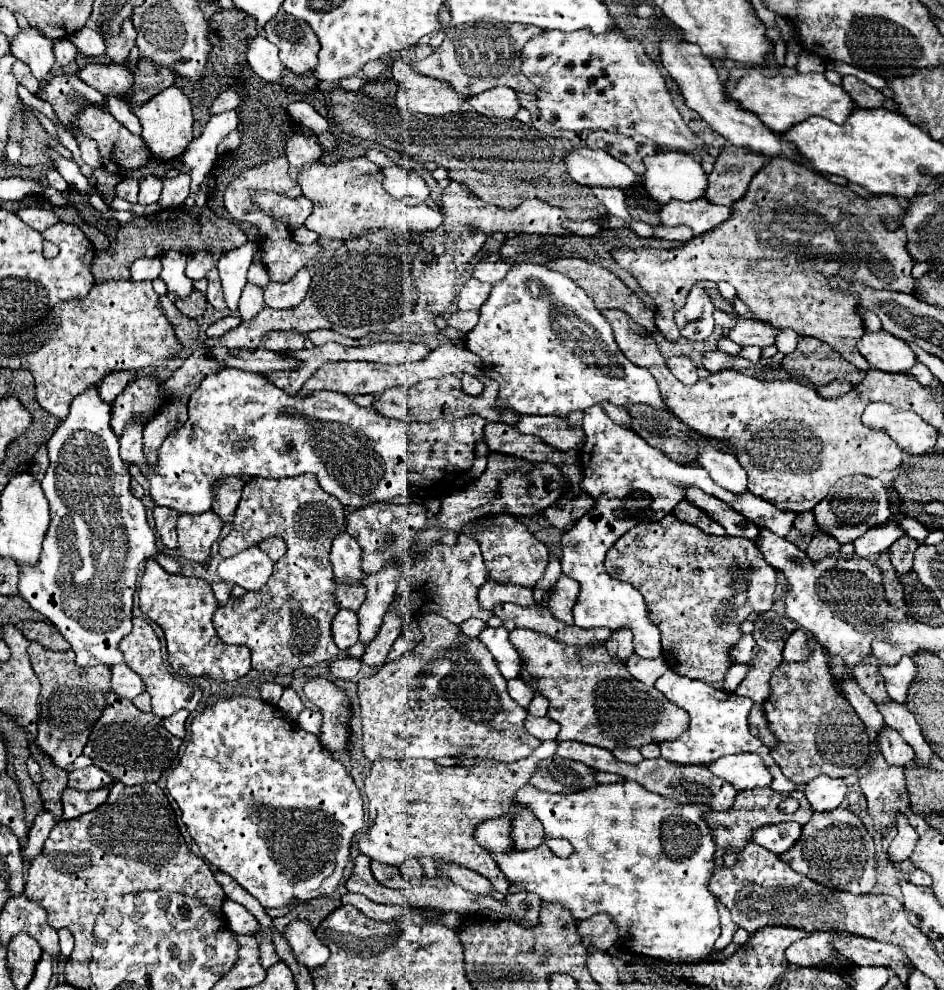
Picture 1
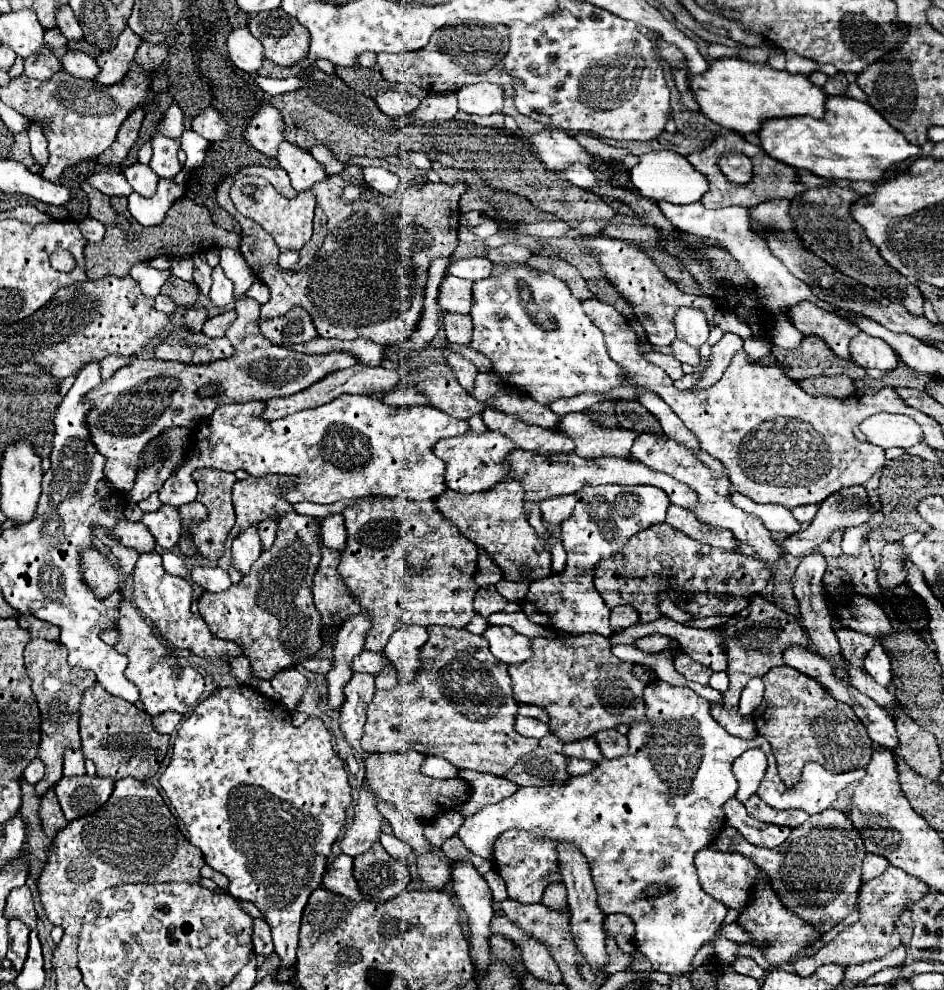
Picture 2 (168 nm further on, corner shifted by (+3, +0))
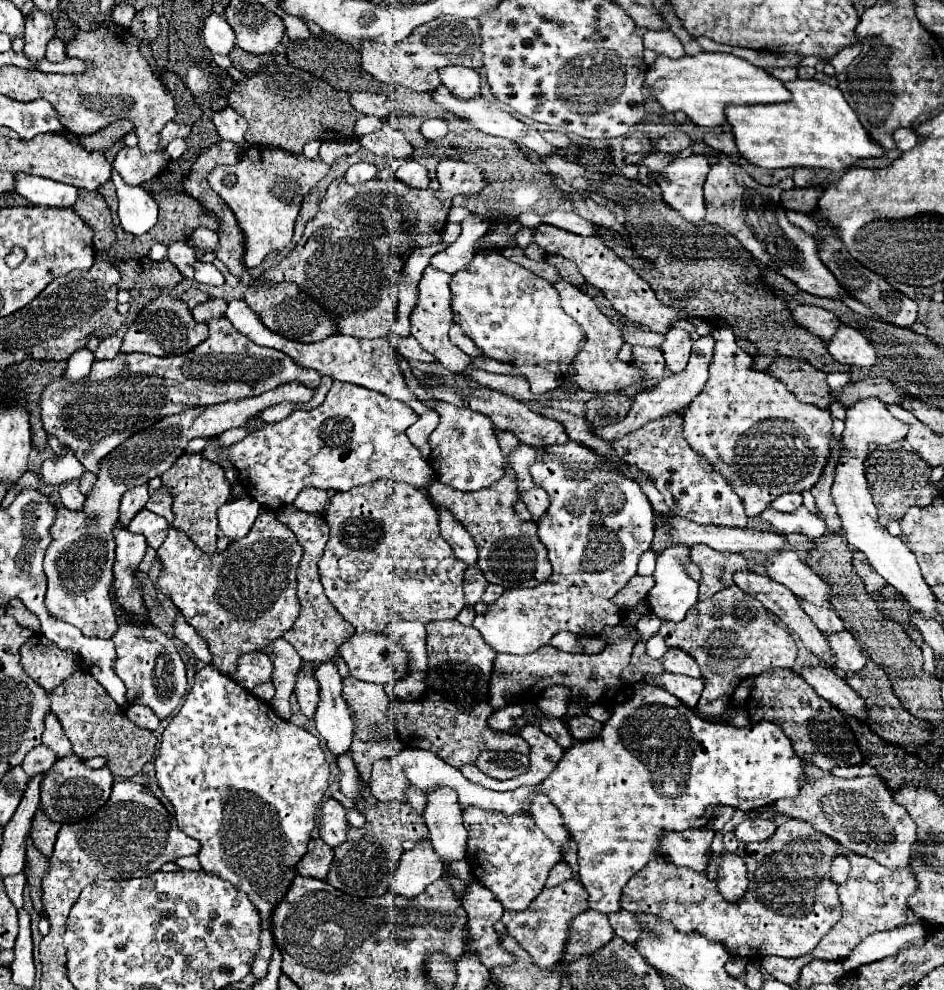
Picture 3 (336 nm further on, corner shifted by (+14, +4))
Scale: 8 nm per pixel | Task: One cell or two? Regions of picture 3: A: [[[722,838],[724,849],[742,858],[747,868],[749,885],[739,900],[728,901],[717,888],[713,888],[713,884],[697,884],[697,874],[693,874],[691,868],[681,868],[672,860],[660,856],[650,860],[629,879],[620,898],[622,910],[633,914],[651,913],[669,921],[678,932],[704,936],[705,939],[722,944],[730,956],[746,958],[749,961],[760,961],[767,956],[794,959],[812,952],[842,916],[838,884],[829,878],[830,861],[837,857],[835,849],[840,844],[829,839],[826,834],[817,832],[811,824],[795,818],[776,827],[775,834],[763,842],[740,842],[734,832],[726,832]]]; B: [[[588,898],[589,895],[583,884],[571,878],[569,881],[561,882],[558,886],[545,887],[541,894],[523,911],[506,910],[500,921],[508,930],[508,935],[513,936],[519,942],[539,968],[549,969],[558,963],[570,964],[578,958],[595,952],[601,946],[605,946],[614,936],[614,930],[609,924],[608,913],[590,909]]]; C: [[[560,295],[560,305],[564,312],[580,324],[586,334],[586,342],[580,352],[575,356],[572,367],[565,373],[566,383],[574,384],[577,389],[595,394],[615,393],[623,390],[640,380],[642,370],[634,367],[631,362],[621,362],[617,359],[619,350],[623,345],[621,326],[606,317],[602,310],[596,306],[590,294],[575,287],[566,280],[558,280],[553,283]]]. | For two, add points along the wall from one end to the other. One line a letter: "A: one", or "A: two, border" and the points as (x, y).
A: one
B: two, border (589, 909), (587, 908), (579, 913), (571, 921), (569, 941), (566, 944), (560, 962)
C: one

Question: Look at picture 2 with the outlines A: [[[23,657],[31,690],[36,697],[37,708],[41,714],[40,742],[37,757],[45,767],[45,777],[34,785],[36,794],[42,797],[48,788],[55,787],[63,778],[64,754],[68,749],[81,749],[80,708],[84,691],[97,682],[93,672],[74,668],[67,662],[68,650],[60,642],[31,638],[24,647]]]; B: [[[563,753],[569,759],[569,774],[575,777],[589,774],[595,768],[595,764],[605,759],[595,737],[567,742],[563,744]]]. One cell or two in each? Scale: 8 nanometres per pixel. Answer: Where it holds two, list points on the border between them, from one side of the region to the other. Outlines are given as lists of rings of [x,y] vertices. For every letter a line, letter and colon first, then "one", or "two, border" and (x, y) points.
A: one
B: two, border (569, 759), (583, 758), (590, 760), (594, 764)

